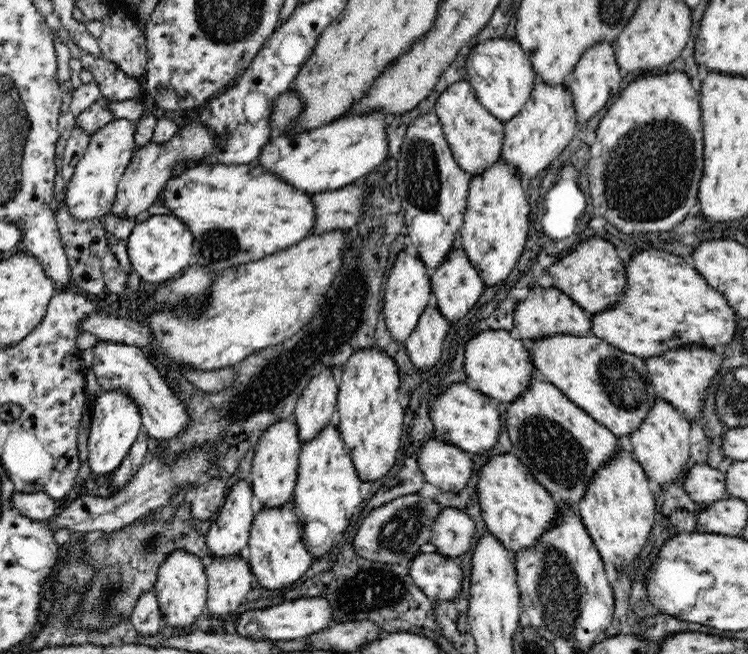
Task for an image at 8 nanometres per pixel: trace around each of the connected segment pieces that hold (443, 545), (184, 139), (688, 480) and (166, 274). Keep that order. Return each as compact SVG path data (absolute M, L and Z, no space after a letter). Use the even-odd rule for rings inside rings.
M456 507L441 510L433 526L431 543L438 552L454 559L461 559L472 550L476 523L472 517Z
M198 117L192 121L181 121L179 131L165 145L158 145L150 141L146 146L135 150L132 160L128 163L116 194L110 214L119 219L134 219L140 213L148 211L151 206L158 203L172 174L172 168L178 160L192 160L202 158L214 150L216 137L212 131L204 127Z
M698 463L690 468L684 482L685 491L700 507L732 497L726 485L726 474L706 463Z
M150 215L144 222L134 225L127 241L127 252L142 280L160 285L192 263L194 240L190 227L180 218L173 215Z

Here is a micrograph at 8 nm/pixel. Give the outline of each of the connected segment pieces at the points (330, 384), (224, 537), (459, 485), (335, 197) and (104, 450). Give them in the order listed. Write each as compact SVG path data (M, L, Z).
M324 370L318 378L312 378L303 390L294 411L294 422L302 444L313 441L330 425L337 406L338 391L339 379L334 378L330 370Z
M249 480L230 481L230 493L211 520L206 533L208 554L214 559L240 555L252 526L252 489Z
M439 437L419 448L418 464L428 487L442 492L462 492L473 473L472 456Z
M346 186L336 191L325 191L312 196L316 202L314 234L330 230L350 230L362 216L362 204L368 198L366 186Z
M106 390L99 395L91 406L92 421L88 438L88 460L92 473L99 474L104 480L116 471L120 462L126 458L131 444L142 431L139 406L123 390Z

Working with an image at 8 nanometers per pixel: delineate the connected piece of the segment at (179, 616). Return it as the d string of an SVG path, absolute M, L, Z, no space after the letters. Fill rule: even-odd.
M184 551L169 554L160 565L154 586L163 626L171 626L176 630L185 629L192 626L200 615L206 614L207 582L200 557Z

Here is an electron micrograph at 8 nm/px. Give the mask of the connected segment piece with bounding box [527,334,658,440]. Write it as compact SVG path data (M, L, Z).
M592 334L586 337L556 335L539 341L528 341L527 347L535 366L536 373L550 384L560 389L564 396L596 422L610 429L621 440L627 440L640 428L648 411L658 400L656 391L650 382L650 375L644 359L622 352L605 340Z

